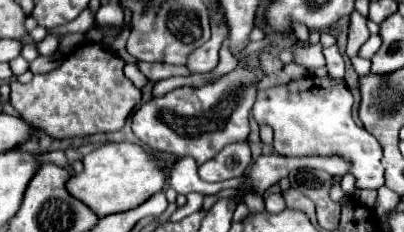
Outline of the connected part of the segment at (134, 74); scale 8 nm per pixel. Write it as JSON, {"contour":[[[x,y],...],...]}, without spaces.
{"contour":[[[126,64],[126,66],[124,66],[124,74],[126,74],[138,88],[144,88],[144,84],[148,82],[148,78],[146,78],[136,66],[132,66],[132,64]]]}

